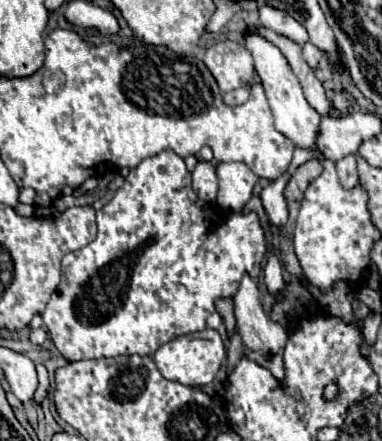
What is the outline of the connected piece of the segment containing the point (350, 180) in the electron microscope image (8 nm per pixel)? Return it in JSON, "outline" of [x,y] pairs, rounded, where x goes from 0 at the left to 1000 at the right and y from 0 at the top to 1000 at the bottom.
{"outline":[[[908,351],[893,365],[882,365],[882,392],[898,424],[929,424],[940,415],[935,401],[935,351]]]}

